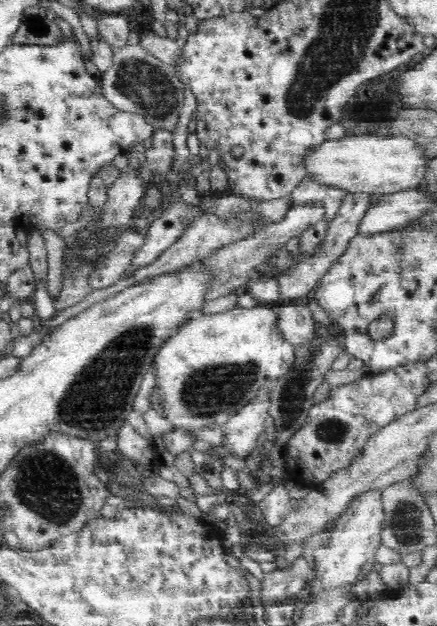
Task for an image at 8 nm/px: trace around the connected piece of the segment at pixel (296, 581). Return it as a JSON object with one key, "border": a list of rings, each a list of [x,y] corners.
{"border":[[[300,556],[289,567],[278,569],[276,574],[266,573],[259,588],[259,602],[267,609],[274,605],[288,604],[300,595],[315,578],[315,571]]]}

